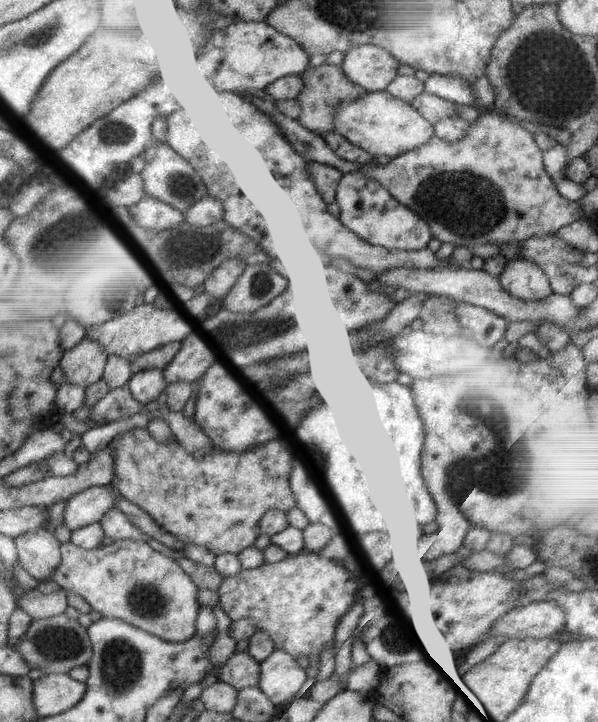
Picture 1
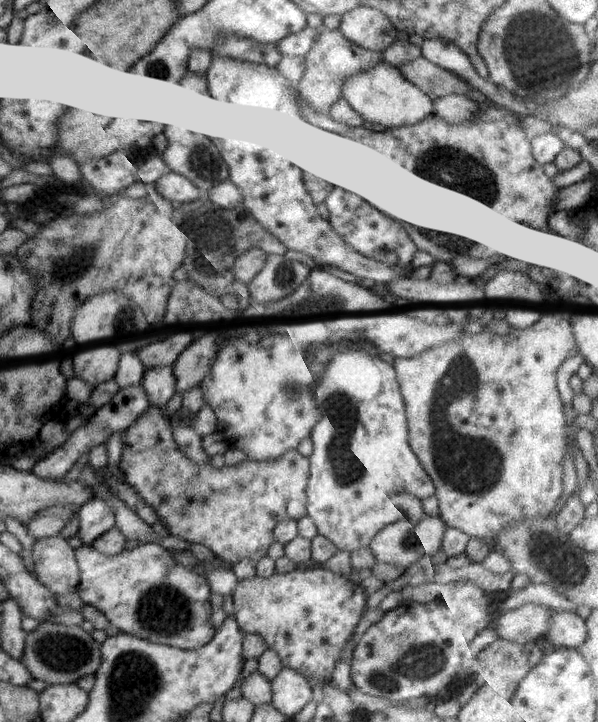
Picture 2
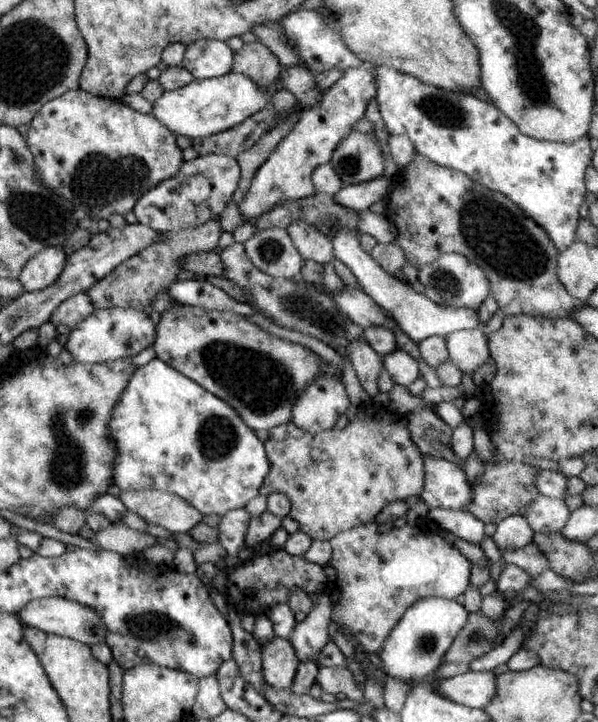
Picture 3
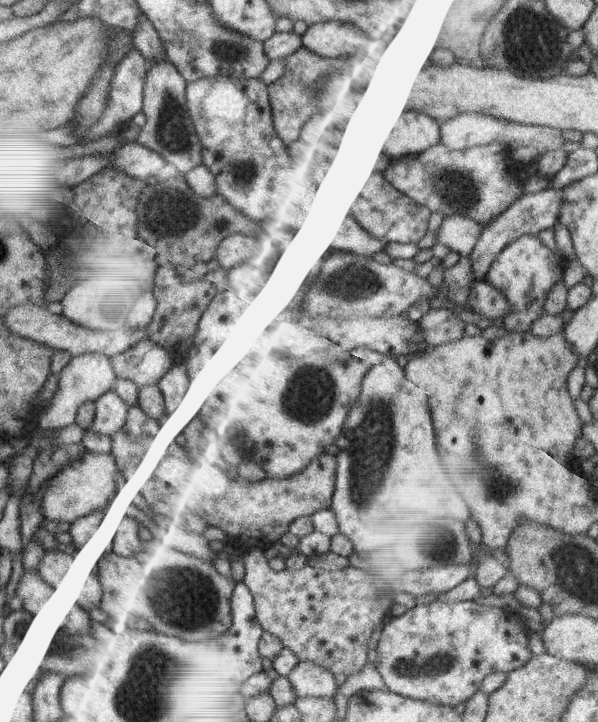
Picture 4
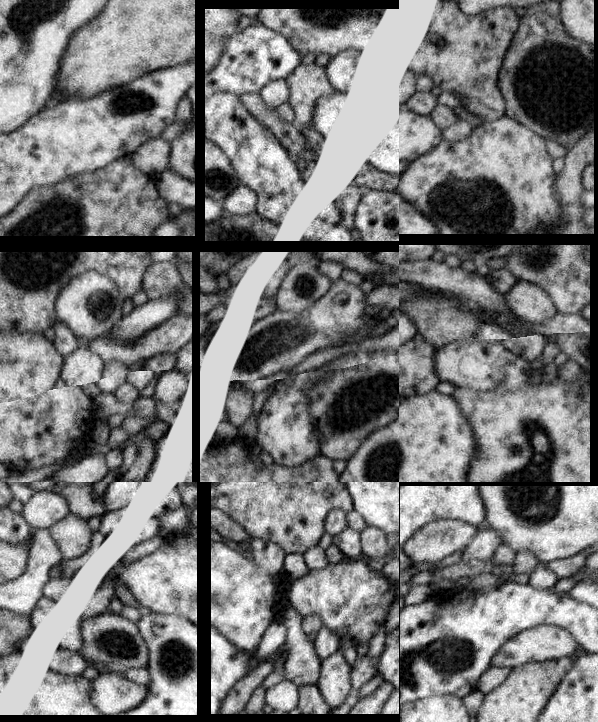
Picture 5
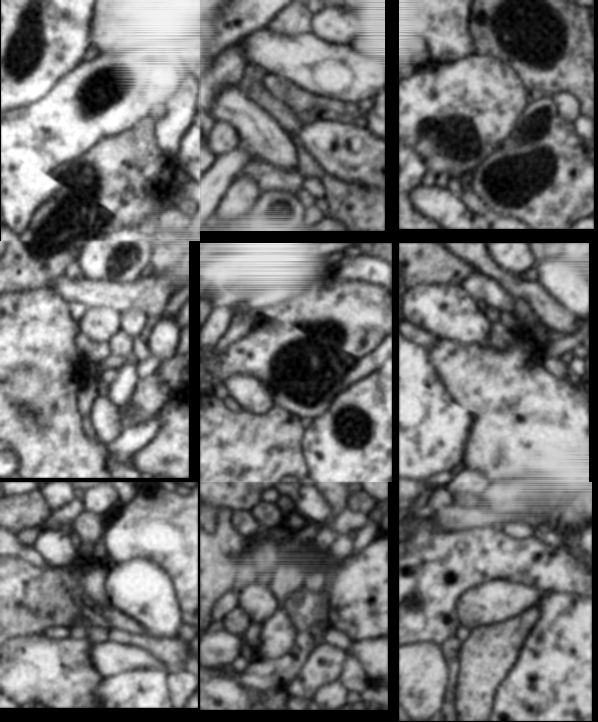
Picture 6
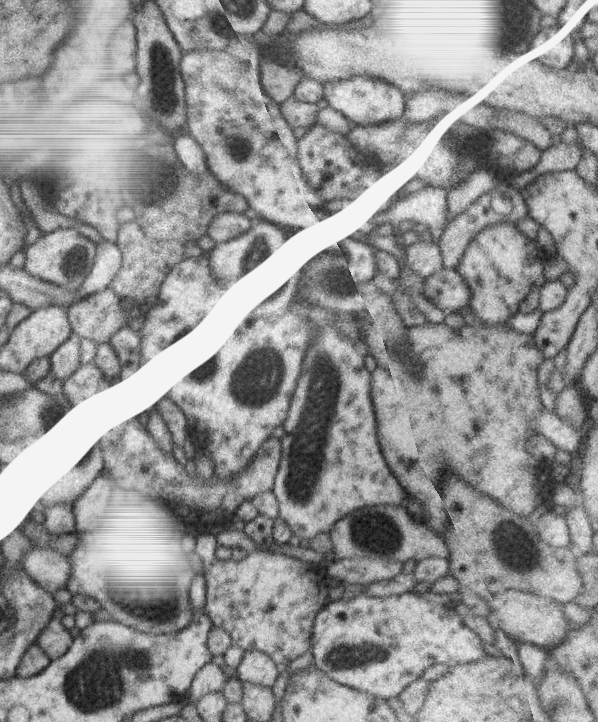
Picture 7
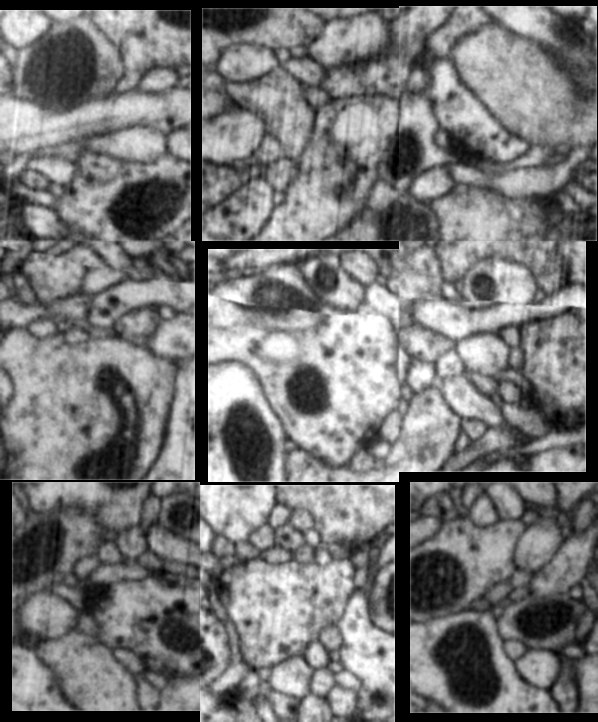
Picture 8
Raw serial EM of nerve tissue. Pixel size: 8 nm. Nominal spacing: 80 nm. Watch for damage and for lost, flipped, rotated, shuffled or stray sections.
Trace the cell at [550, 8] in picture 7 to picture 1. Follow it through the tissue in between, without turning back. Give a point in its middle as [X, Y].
[583, 12]

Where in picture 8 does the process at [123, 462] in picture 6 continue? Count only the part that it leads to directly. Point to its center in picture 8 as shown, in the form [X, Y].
[508, 506]

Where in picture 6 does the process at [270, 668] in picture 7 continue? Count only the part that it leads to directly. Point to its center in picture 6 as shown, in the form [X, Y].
[279, 636]

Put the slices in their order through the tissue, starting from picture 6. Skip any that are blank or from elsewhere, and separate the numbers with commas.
6, 3, 5, 1, 2, 8, 4, 7

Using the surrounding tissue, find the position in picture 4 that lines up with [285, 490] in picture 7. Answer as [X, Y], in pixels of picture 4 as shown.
[343, 510]

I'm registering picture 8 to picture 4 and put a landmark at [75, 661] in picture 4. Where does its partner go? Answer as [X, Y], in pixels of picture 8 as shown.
[539, 631]

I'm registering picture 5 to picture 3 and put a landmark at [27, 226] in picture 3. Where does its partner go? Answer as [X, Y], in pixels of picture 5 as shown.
[551, 265]

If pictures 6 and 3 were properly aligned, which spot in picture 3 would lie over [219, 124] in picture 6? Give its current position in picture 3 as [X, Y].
[326, 163]

